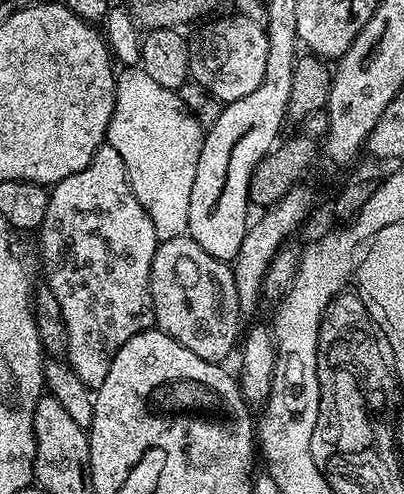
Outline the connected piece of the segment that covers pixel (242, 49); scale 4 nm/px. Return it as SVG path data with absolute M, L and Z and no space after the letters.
M233 17L216 18L188 38L191 81L204 87L221 104L250 96L266 76L267 29L253 20Z

